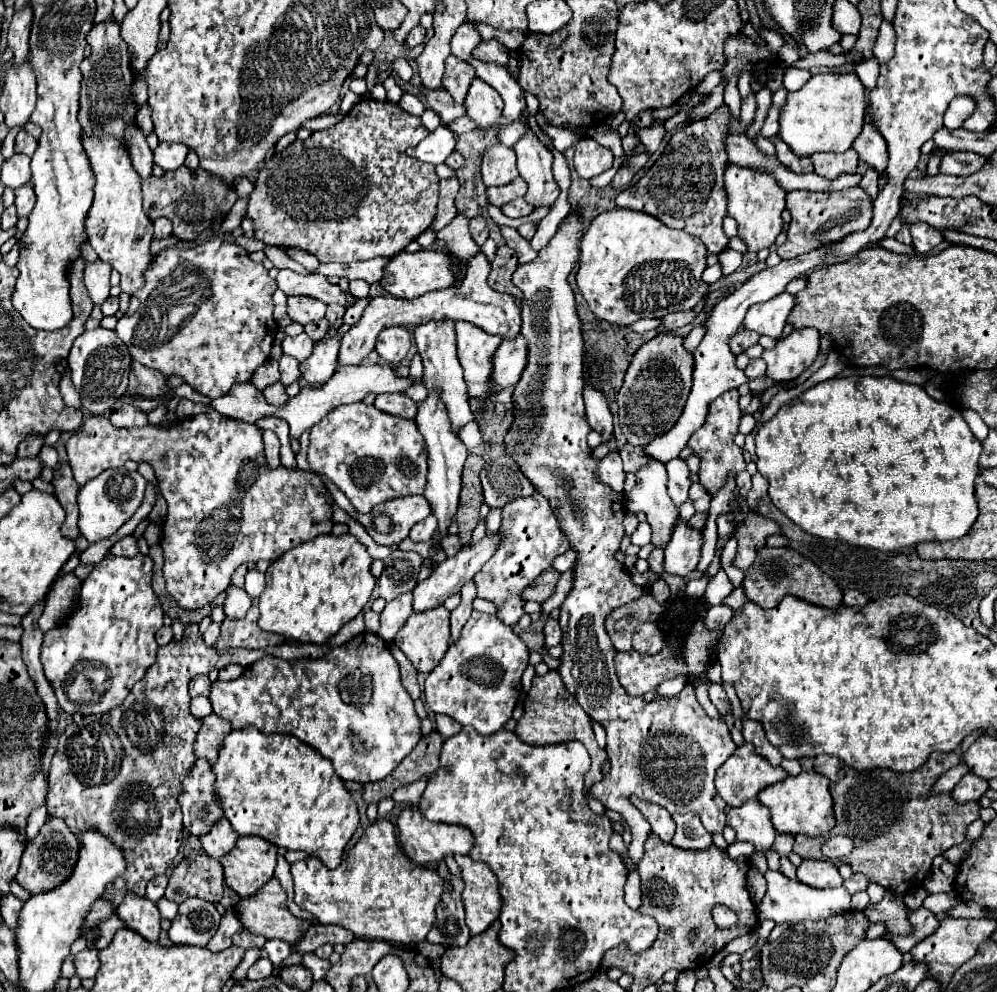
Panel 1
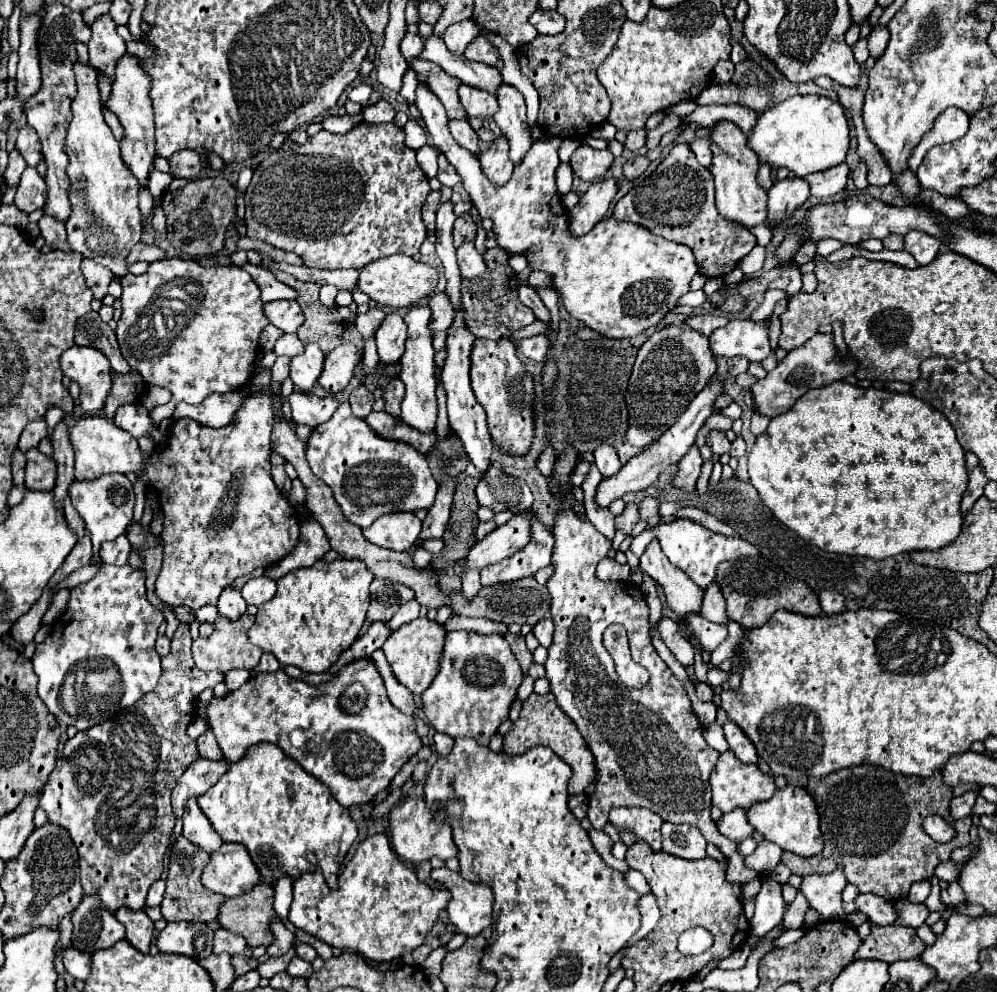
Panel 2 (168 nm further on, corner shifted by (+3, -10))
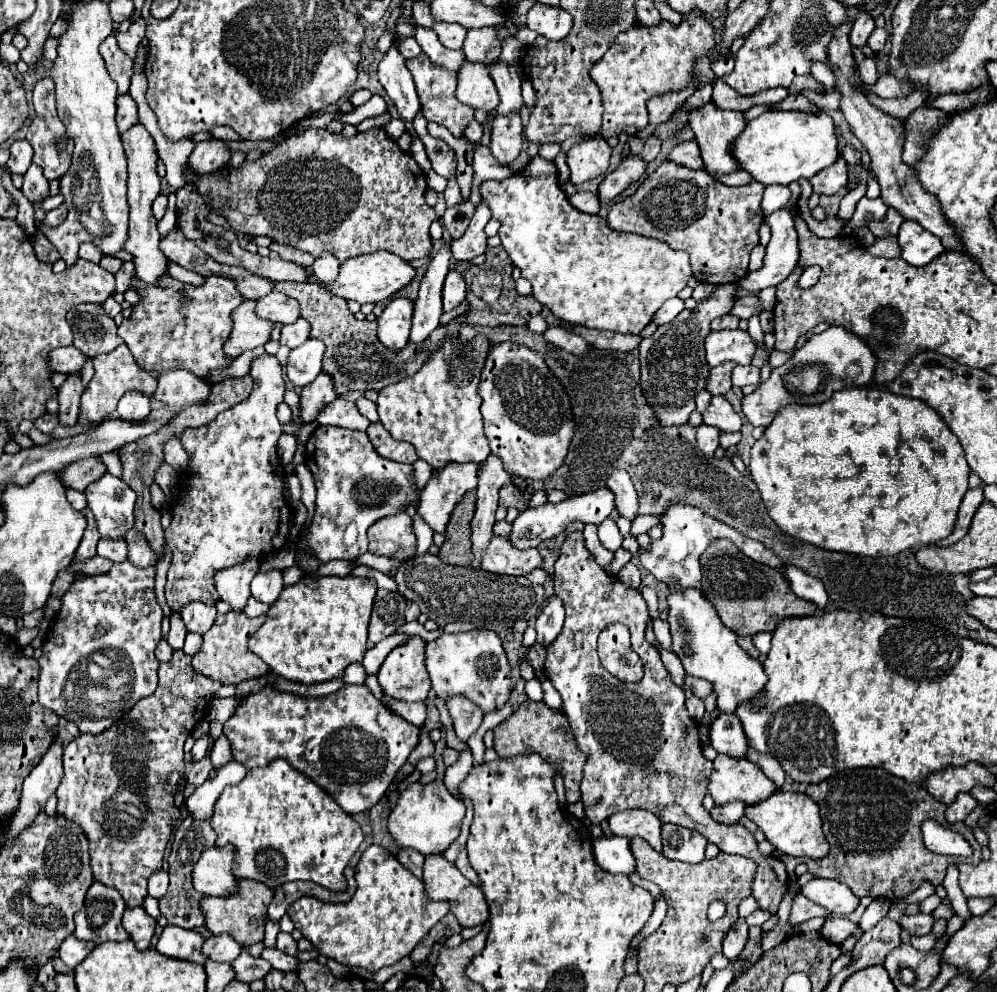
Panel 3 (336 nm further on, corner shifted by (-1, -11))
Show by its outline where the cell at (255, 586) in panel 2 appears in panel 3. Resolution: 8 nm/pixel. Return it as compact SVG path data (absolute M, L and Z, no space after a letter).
M270 570L266 574L256 574L252 584L250 584L250 590L252 590L252 596L258 602L272 604L280 596L280 592L284 590L282 572L280 570Z

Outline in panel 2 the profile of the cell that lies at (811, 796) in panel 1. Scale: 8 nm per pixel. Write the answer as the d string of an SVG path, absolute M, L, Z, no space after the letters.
M788 785L784 789L778 789L768 801L754 803L746 811L746 817L748 817L748 823L764 839L776 843L784 851L796 853L800 857L814 857L814 855L822 853L822 849L824 849L824 841L822 841L822 833L820 833L820 825L818 825L816 803L812 803L812 797L802 787Z

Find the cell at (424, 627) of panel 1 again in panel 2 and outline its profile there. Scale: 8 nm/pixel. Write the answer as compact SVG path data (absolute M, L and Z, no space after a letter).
M414 619L412 623L408 623L408 625L396 629L396 631L386 639L386 643L382 645L382 651L384 651L384 655L386 655L386 659L388 659L390 667L392 667L394 677L396 677L406 689L410 689L410 693L422 695L422 693L430 687L430 683L432 683L432 679L434 679L434 675L436 675L436 671L438 671L440 651L442 651L442 647L444 647L444 635L446 635L444 627L438 625L436 621Z

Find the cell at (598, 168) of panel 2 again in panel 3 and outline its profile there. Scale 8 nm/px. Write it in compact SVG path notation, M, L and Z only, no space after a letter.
M594 138L582 142L568 150L568 166L570 166L570 182L584 184L598 176L604 176L610 166L612 148L604 138Z

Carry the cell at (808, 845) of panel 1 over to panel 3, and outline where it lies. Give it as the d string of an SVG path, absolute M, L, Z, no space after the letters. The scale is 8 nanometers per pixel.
M854 768L838 772L820 784L810 784L806 794L820 806L830 852L820 860L780 856L790 878L794 878L796 864L804 862L810 874L816 878L834 878L850 886L858 898L904 898L924 880L930 880L934 886L938 886L946 876L948 862L962 864L964 860L956 856L934 854L924 846L920 824L928 818L938 820L946 828L958 830L974 850L968 858L968 864L980 862L980 844L976 842L973 832L964 822L950 824L944 816L948 806L932 800L932 796L928 796L924 790L924 784L908 784L906 780L900 780L882 768Z

